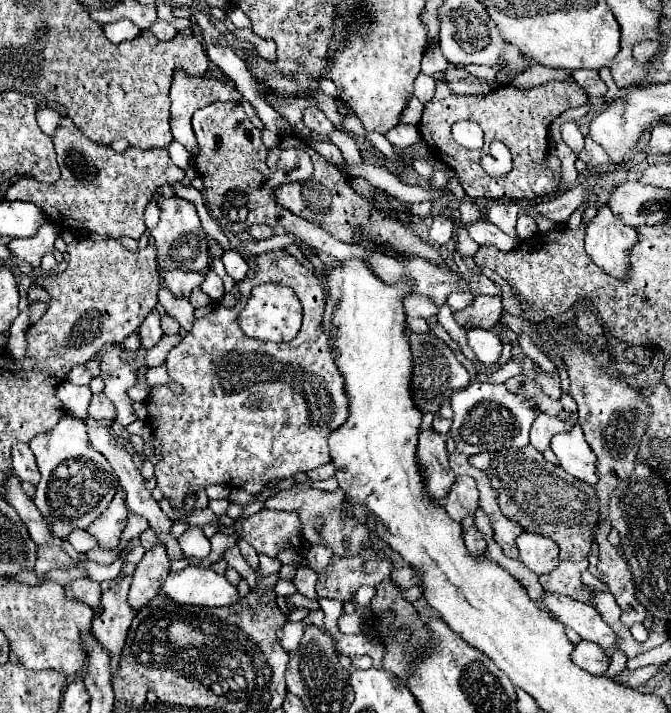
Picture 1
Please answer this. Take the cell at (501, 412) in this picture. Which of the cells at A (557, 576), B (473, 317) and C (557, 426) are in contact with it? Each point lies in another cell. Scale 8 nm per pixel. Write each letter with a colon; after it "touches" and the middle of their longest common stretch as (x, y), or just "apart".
A: touches (499, 450)
B: apart
C: touches (531, 427)

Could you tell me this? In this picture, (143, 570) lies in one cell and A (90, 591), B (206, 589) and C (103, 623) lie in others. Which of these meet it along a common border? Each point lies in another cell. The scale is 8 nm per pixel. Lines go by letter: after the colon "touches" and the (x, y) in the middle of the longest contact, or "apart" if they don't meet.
A: apart
B: touches (162, 582)
C: touches (127, 596)

